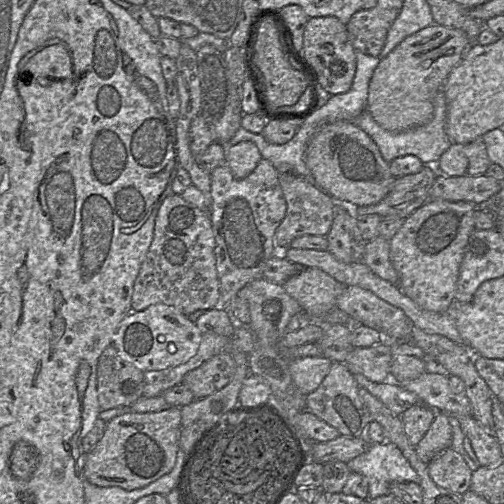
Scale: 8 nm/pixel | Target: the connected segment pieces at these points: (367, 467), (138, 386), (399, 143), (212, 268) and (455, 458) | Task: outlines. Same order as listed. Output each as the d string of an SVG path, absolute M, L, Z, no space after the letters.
M393 443L370 444L367 451L347 463L351 472L367 478L369 484L368 500L389 494L389 487L395 482L420 482L417 471Z
M113 345L99 357L97 396L101 410L129 408L142 397L144 373L124 361Z
M439 90L434 99L434 114L425 125L410 128L402 132L389 132L380 127L368 111L363 111L354 123L361 128L378 146L382 158L390 164L393 160L412 155L418 157L426 166L434 166L441 155L452 145L445 132L446 99L442 90Z
M180 195L166 197L158 210L153 239L134 282L132 311L141 311L150 305L162 303L188 316L198 310L220 307L214 247L210 214Z
M451 448L428 463L428 472L433 482L441 488L460 496L470 490L473 472L463 457Z

